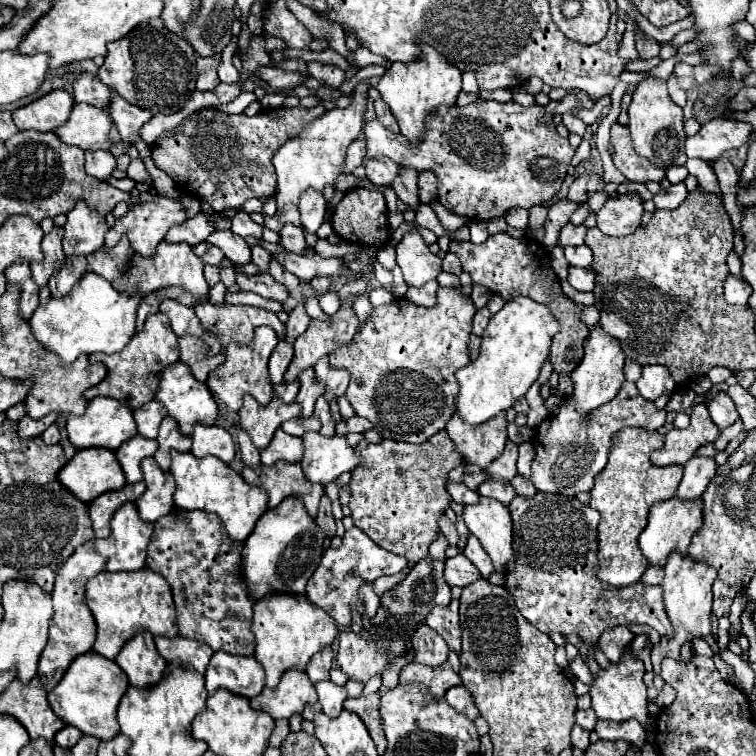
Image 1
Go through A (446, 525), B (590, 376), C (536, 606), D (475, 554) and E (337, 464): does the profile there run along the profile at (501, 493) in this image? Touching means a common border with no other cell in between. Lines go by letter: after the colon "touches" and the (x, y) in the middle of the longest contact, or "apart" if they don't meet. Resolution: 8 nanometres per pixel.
A: apart
B: apart
C: touches (512, 499)
D: apart
E: apart

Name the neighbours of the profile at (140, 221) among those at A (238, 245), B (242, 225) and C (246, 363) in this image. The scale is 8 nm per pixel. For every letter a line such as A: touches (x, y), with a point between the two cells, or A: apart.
A: apart
B: apart
C: apart

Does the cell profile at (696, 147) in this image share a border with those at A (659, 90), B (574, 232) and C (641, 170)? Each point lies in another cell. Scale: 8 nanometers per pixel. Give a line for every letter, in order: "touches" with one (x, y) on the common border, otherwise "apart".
A: touches (684, 148)
B: apart
C: apart

